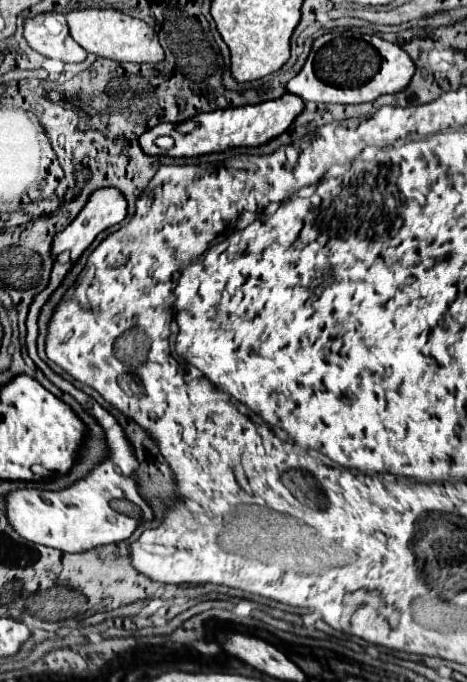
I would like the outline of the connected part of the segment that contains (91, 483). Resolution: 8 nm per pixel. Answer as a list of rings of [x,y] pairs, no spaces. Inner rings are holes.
[[[32,336],[28,340],[30,340],[30,342],[26,342],[28,344],[28,356],[34,360],[34,364],[44,372],[44,376],[56,388],[70,394],[100,424],[100,428],[106,432],[106,446],[110,450],[108,450],[108,456],[100,464],[96,464],[90,474],[86,474],[86,478],[76,480],[68,488],[54,490],[54,492],[52,490],[40,490],[40,488],[20,488],[20,490],[8,492],[4,496],[4,504],[6,504],[4,514],[8,518],[8,524],[22,538],[26,538],[30,542],[36,542],[36,544],[42,544],[42,546],[58,548],[58,550],[64,550],[64,552],[84,552],[84,550],[104,546],[104,544],[110,544],[110,542],[122,542],[122,540],[132,536],[132,532],[136,530],[136,526],[142,520],[152,518],[152,510],[144,504],[144,500],[138,496],[138,490],[136,490],[134,470],[136,470],[138,462],[132,456],[132,446],[126,440],[118,422],[98,402],[92,402],[92,398],[88,398],[84,392],[74,388],[70,382],[60,378],[56,372],[52,372],[38,358],[36,342],[32,340]],[[112,500],[128,500],[128,502],[136,504],[142,514],[140,516],[120,514],[120,512],[114,510],[114,506],[110,506]]]

